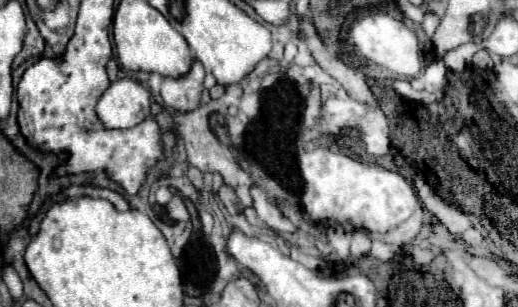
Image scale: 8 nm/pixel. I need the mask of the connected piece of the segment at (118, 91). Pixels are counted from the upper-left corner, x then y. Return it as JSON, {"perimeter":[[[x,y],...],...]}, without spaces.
{"perimeter":[[[121,78],[109,86],[99,98],[95,112],[107,128],[133,128],[149,116],[151,94],[149,90],[131,78]]]}

